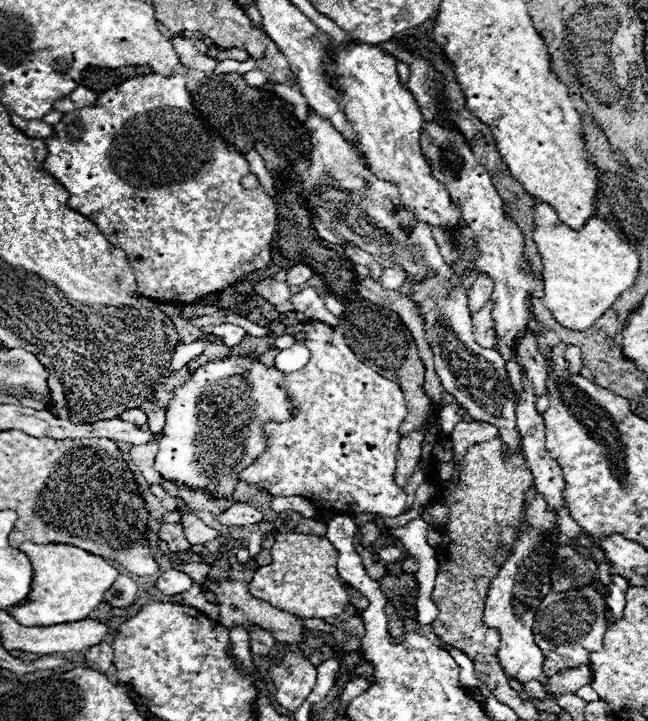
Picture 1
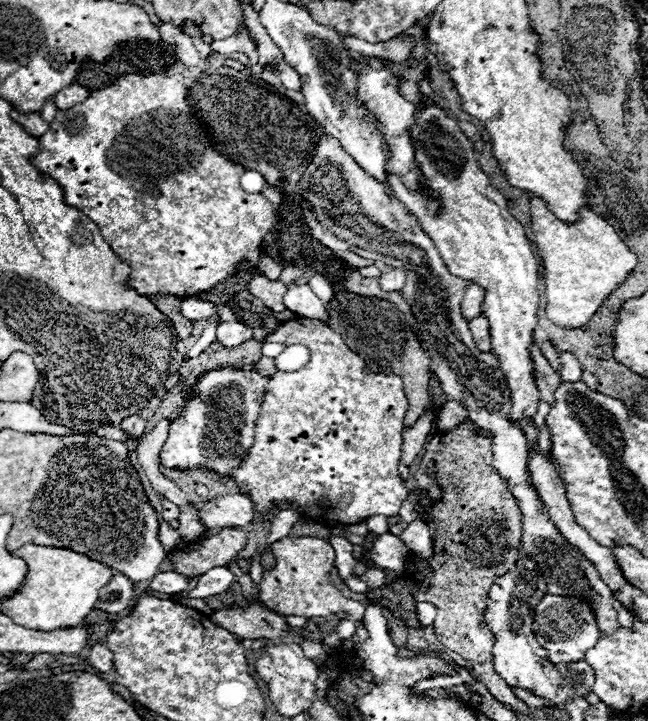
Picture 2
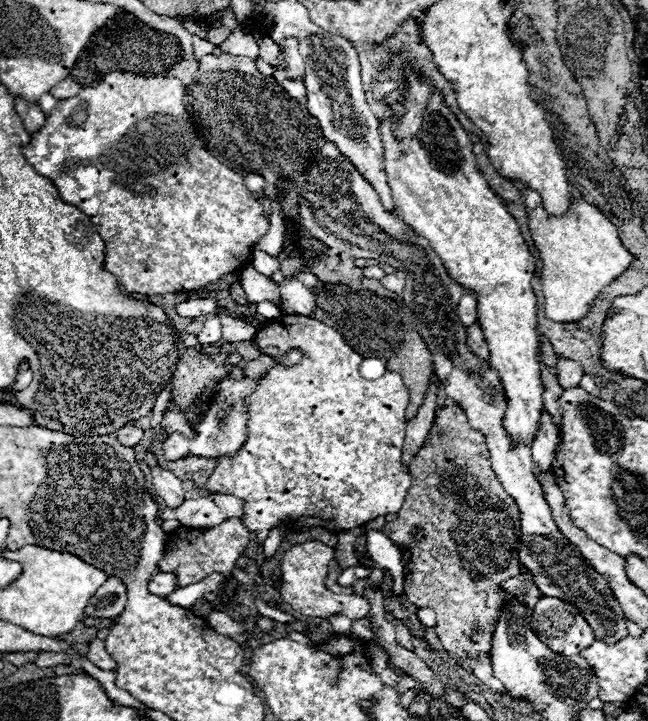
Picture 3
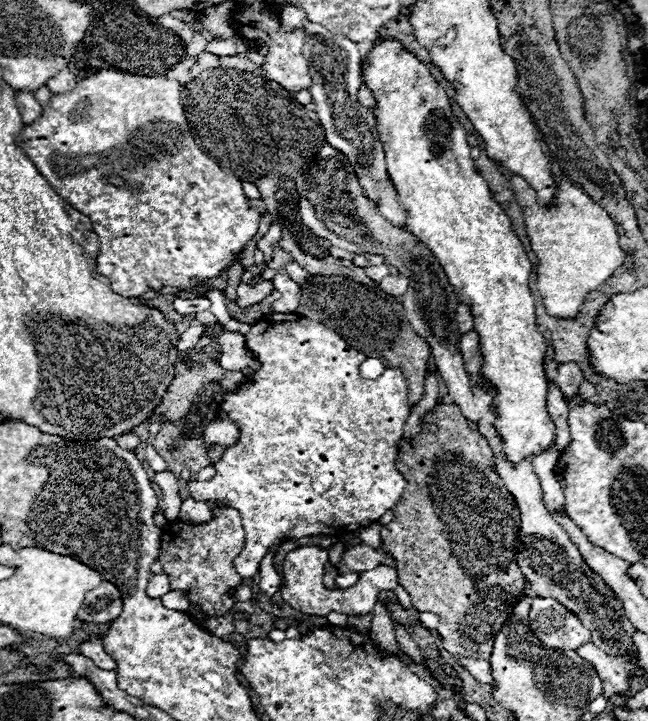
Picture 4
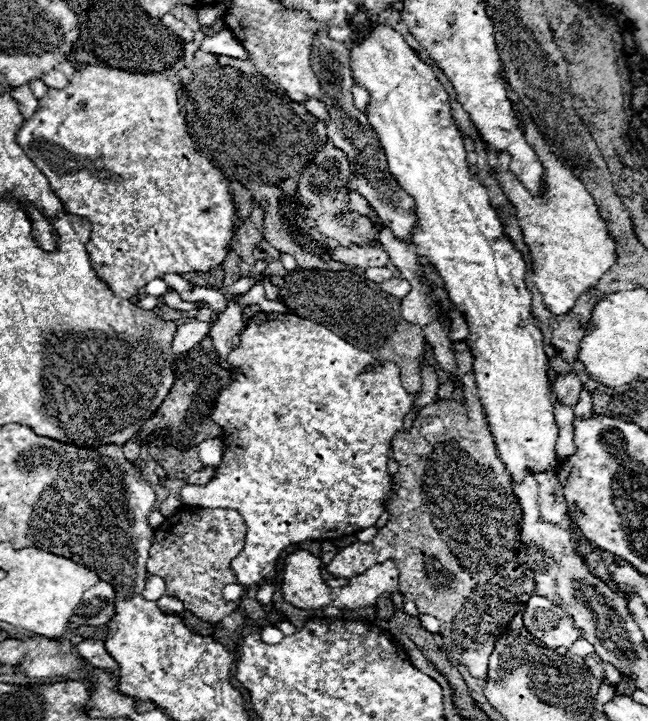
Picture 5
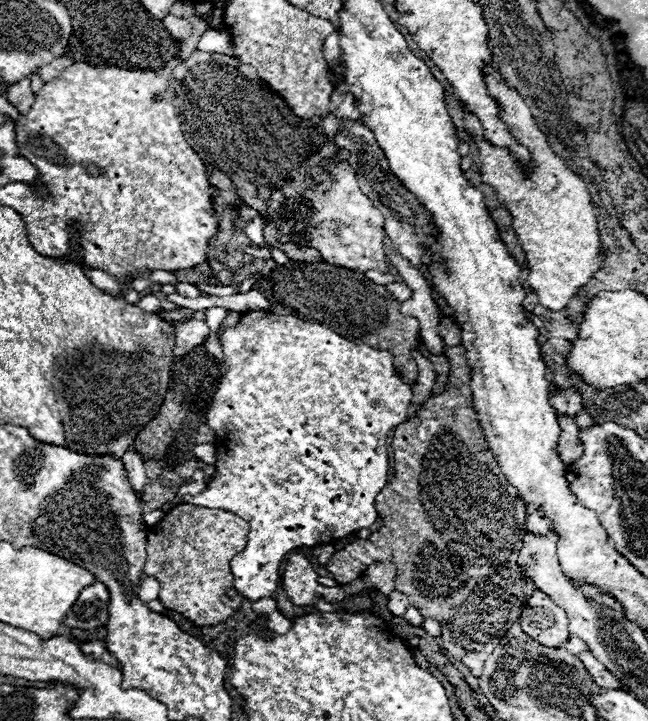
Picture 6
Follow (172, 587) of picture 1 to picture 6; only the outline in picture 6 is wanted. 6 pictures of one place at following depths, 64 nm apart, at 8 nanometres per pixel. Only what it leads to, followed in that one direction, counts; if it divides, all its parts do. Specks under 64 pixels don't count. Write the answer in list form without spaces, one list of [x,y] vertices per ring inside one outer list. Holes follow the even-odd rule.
[[[150,576],[140,578],[140,584],[138,584],[138,588],[136,588],[136,596],[138,596],[142,602],[156,600],[156,598],[158,598],[158,592],[160,592],[158,580],[154,580],[154,578],[150,578]]]

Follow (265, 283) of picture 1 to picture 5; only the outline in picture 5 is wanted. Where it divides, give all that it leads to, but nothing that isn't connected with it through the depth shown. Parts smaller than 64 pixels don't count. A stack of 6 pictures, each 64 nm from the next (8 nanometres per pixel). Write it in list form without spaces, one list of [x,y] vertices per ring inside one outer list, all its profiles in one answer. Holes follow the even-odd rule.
[[[234,302],[228,304],[228,308],[220,314],[218,322],[210,328],[210,338],[214,342],[216,352],[220,358],[228,358],[228,352],[232,344],[238,340],[238,334],[242,332],[244,322],[242,322],[242,308],[238,308]]]

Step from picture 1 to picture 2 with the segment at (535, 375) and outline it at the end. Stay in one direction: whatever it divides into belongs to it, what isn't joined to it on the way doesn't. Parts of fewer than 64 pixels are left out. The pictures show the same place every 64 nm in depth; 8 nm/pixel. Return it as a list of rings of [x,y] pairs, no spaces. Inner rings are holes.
[[[532,344],[532,360],[534,360],[534,372],[536,372],[536,384],[542,402],[548,402],[550,406],[554,404],[554,392],[560,386],[560,376],[558,372],[548,364],[548,360],[542,356],[540,348]]]

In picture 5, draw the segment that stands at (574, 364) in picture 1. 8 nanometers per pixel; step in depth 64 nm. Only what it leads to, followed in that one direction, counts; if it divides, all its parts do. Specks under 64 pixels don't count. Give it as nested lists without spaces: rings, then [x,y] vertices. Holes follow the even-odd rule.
[[[568,374],[568,376],[558,376],[554,382],[552,382],[552,394],[554,398],[568,406],[568,408],[574,408],[580,400],[580,392],[582,392],[582,382],[578,380],[578,376],[574,374]]]

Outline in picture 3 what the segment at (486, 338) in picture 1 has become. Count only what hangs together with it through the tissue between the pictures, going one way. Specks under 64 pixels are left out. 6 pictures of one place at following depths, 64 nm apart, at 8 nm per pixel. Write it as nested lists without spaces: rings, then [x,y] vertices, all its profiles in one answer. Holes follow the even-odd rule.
[[[478,322],[472,324],[466,330],[466,334],[468,334],[468,348],[472,348],[472,354],[476,354],[476,356],[480,356],[480,358],[486,360],[488,358],[488,344],[486,344],[486,340],[482,336],[482,330],[480,330]]]

